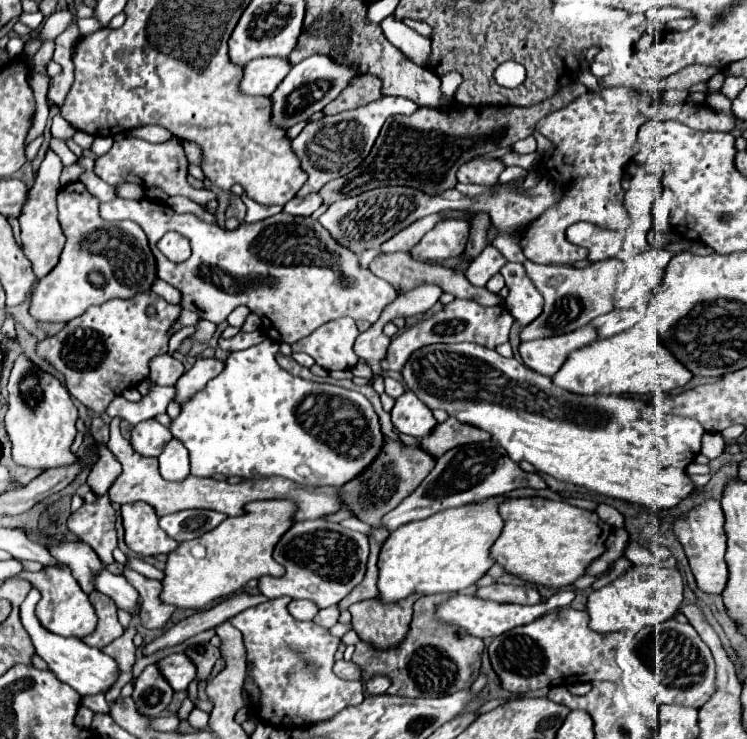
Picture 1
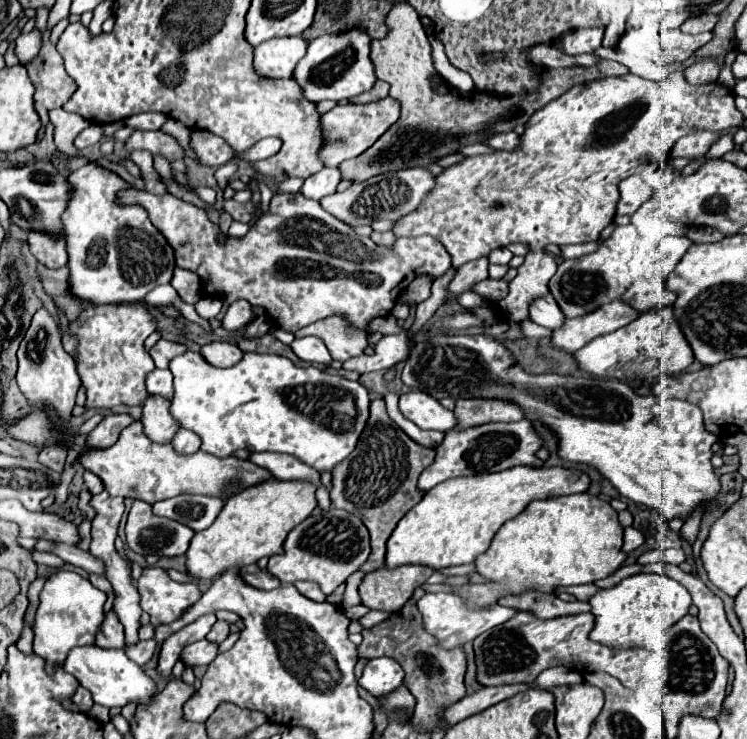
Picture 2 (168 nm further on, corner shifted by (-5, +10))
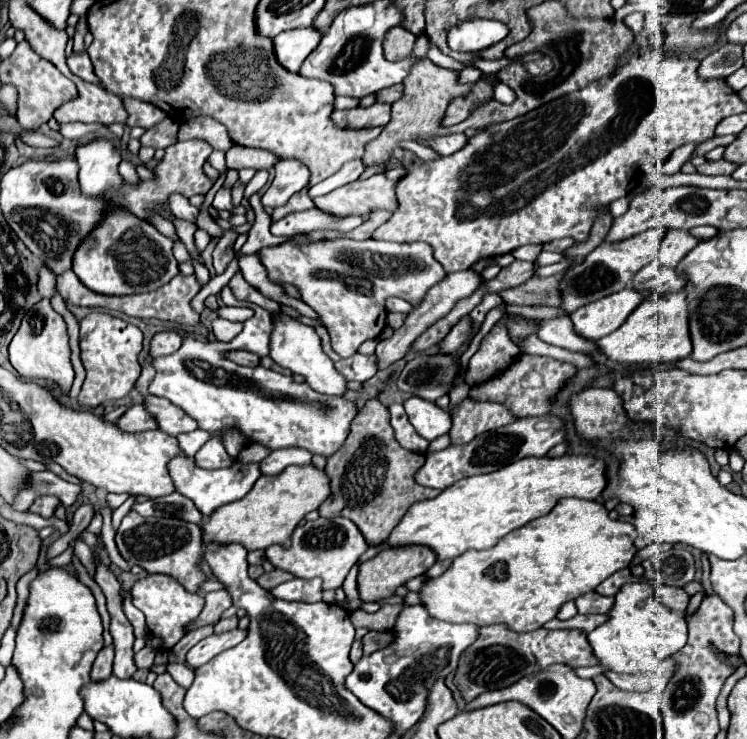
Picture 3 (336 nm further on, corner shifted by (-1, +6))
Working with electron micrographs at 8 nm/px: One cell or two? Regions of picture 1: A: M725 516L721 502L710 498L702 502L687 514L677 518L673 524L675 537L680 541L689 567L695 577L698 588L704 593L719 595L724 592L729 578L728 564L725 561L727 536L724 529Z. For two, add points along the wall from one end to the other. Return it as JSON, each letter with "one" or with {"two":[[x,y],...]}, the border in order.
{"A":"one"}

